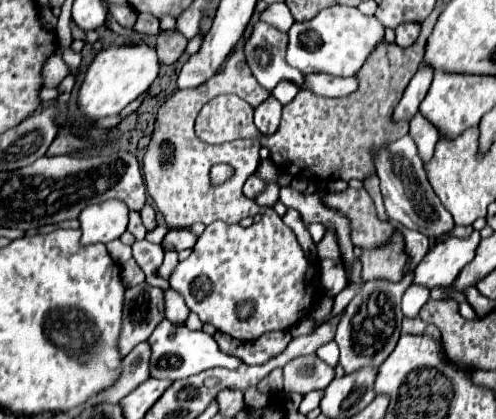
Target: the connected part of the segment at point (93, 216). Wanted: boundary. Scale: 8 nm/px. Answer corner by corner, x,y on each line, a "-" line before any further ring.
117,199
85,207
79,213
79,225
83,233
81,245
109,243
113,239
119,239
127,229
127,213
129,207

